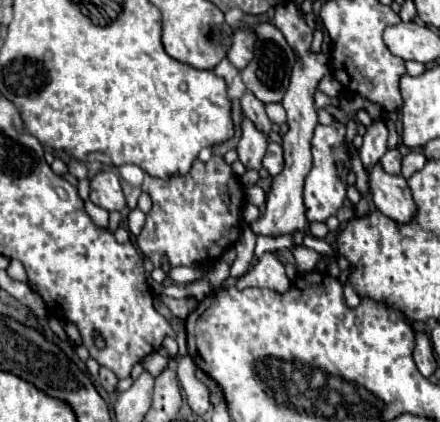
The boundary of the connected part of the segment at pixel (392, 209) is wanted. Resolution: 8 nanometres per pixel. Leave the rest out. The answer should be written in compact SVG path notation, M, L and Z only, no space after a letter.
M380 165L370 173L370 193L376 209L396 223L410 223L416 215L416 203L402 175L388 175Z

